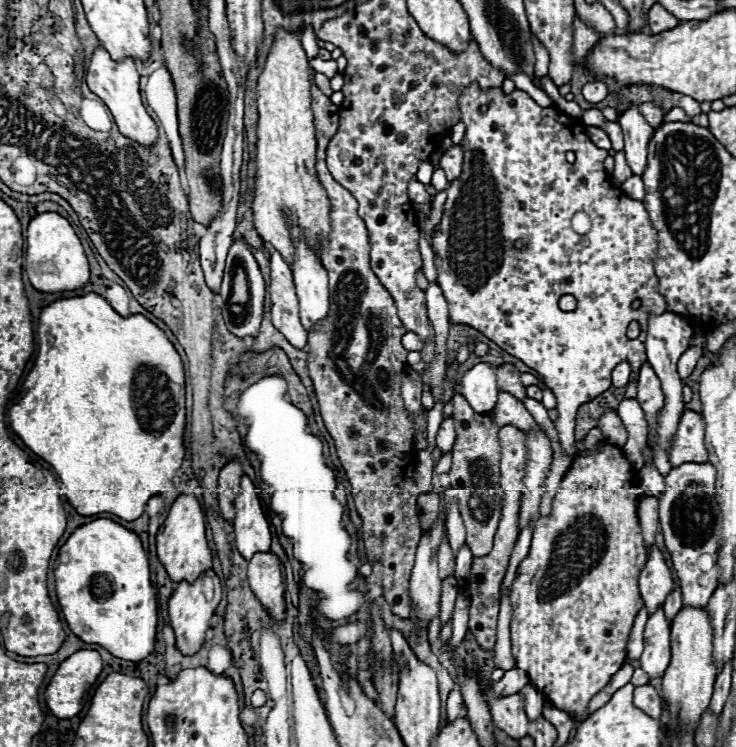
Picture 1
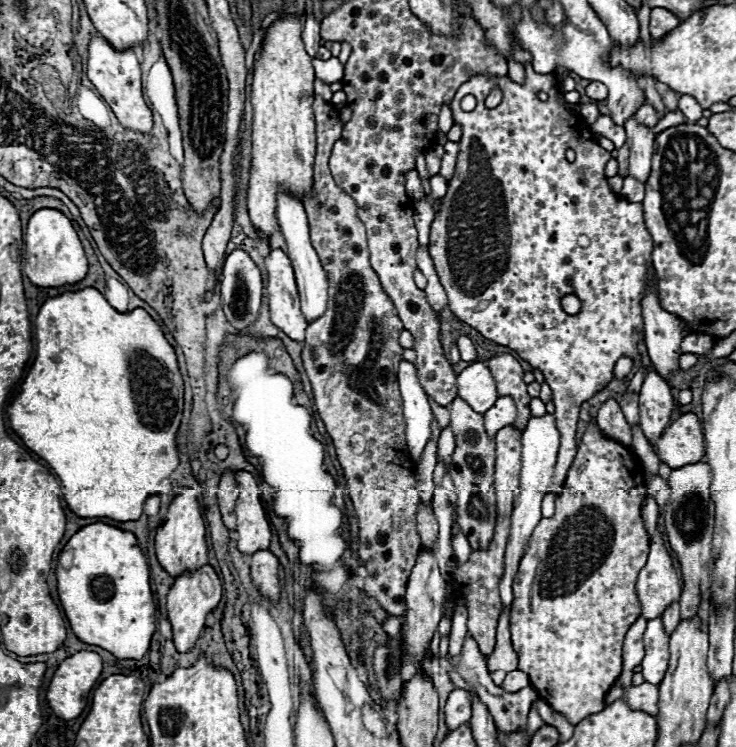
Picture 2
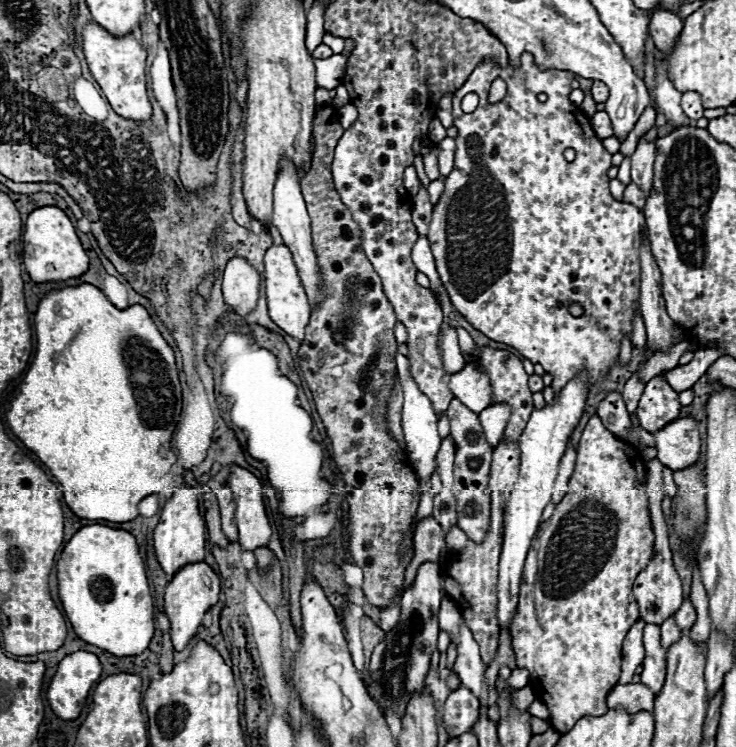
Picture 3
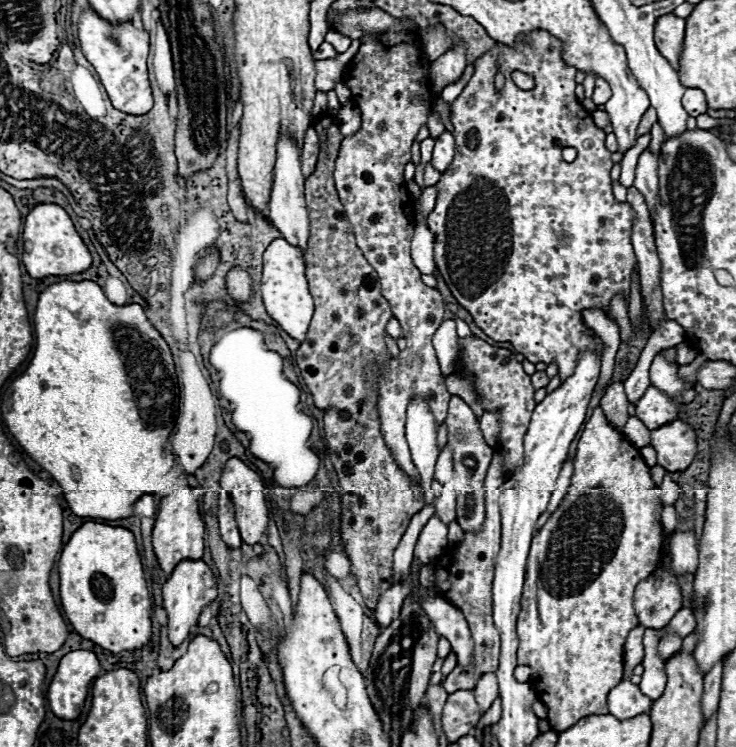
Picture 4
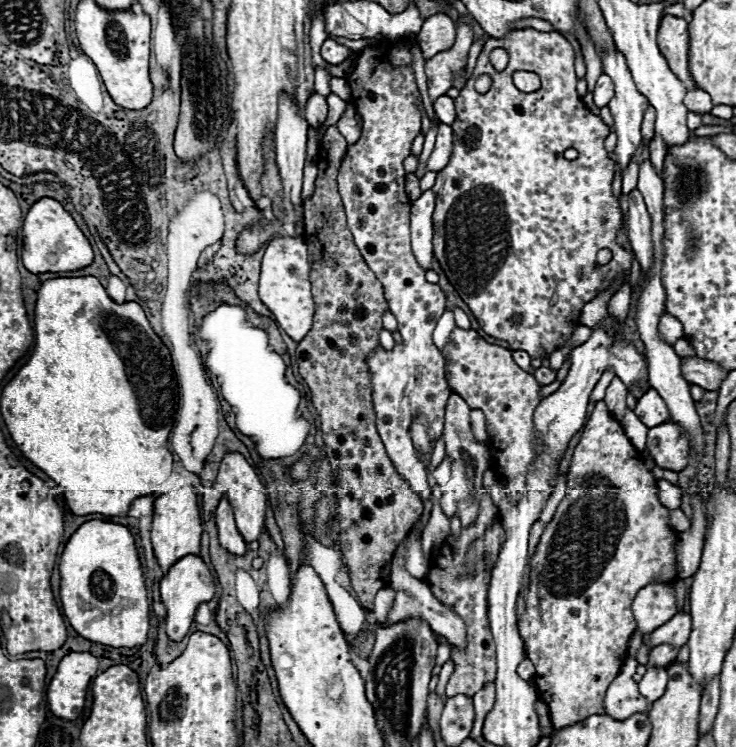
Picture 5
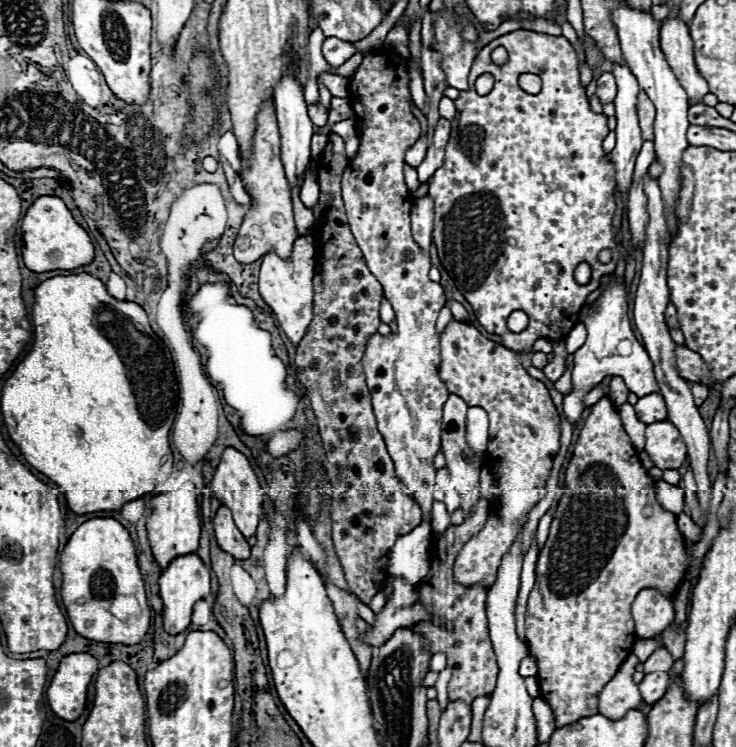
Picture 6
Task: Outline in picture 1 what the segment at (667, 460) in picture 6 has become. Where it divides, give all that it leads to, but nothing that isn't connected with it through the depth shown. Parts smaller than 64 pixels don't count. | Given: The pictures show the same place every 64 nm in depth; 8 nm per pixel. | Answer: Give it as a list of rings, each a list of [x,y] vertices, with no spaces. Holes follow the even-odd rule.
[[[686,410],[680,418],[674,444],[670,448],[670,464],[680,466],[686,462],[708,462],[708,450],[704,446],[704,418],[698,412]]]

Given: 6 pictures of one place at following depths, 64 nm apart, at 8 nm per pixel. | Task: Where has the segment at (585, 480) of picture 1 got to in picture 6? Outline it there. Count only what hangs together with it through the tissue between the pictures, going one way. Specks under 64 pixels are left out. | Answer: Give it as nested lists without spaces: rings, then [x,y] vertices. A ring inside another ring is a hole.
[[[604,396],[600,398],[594,406],[592,406],[592,412],[590,416],[586,418],[582,430],[580,430],[580,438],[576,442],[576,448],[574,448],[574,454],[572,454],[572,460],[566,468],[566,496],[560,498],[560,504],[558,504],[558,510],[554,514],[554,520],[552,520],[552,526],[550,526],[550,534],[538,554],[538,560],[536,560],[536,584],[528,596],[528,612],[526,612],[526,644],[528,644],[528,652],[530,656],[538,662],[538,684],[540,684],[540,692],[542,692],[542,698],[550,704],[552,712],[554,712],[554,718],[556,718],[556,726],[562,728],[570,722],[576,722],[580,718],[586,718],[586,716],[592,716],[592,714],[598,714],[598,698],[600,698],[600,692],[604,690],[606,682],[610,682],[610,678],[614,678],[614,674],[618,672],[618,668],[622,666],[622,662],[628,658],[628,654],[632,652],[632,646],[636,642],[634,638],[634,620],[632,620],[632,614],[630,614],[630,606],[636,598],[636,594],[642,590],[642,588],[658,588],[662,590],[664,594],[672,596],[674,590],[678,588],[678,584],[682,582],[684,578],[684,572],[686,572],[686,550],[684,550],[684,538],[676,526],[676,516],[668,510],[664,510],[656,496],[654,496],[654,480],[648,476],[648,470],[642,466],[640,458],[638,458],[638,452],[634,450],[628,434],[624,432],[622,428],[622,422],[620,422],[620,416],[616,412],[616,408],[612,406],[612,402]]]

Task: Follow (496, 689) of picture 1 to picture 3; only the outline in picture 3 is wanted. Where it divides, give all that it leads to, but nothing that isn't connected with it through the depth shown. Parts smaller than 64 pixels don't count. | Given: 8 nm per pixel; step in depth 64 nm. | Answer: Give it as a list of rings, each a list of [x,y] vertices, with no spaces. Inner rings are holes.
[[[516,668],[516,670],[512,670],[512,674],[508,676],[506,684],[508,684],[510,688],[514,688],[514,690],[520,690],[520,688],[524,688],[524,686],[528,684],[528,670],[522,670],[522,668]]]

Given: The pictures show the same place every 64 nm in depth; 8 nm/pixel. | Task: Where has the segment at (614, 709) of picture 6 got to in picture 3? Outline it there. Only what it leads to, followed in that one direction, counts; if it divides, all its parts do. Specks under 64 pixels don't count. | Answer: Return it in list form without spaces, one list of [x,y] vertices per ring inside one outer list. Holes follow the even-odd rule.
[[[616,684],[608,692],[608,708],[622,706],[626,712],[634,714],[640,710],[654,712],[654,692],[642,684]]]

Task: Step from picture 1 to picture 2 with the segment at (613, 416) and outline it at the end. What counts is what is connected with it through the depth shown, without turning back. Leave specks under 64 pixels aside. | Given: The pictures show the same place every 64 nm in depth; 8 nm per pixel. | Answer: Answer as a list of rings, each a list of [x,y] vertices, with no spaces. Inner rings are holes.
[[[614,400],[604,402],[604,406],[600,408],[600,412],[596,416],[596,424],[614,442],[620,442],[624,446],[628,446],[632,442],[630,426],[628,426],[628,422],[626,422],[620,406]]]

